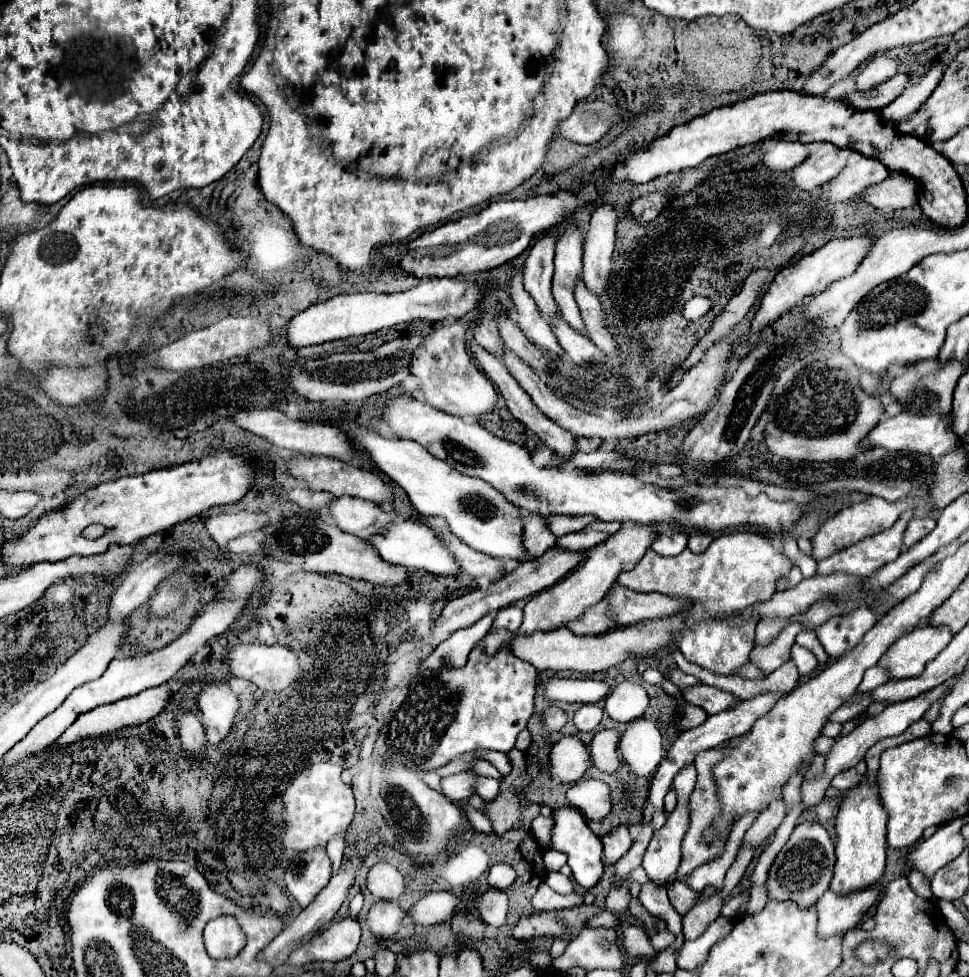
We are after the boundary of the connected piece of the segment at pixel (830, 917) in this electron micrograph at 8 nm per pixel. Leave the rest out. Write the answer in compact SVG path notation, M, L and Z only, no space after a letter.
M871 887L867 891L855 891L849 895L835 895L831 889L817 901L817 935L833 937L849 929L855 929L867 909L875 903L879 891Z

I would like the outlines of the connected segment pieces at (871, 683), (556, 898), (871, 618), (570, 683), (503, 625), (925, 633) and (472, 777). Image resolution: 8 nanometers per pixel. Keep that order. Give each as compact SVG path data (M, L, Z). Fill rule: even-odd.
M873 665L871 669L865 671L865 679L863 679L863 683L859 685L859 691L873 691L873 689L877 689L879 685L883 685L883 683L887 683L887 681L889 681L889 679L887 679L887 671L881 669L879 665Z
M541 883L537 893L533 895L533 907L537 911L559 911L583 904L583 895L572 892L571 895L559 895L547 883Z
M861 607L849 615L831 617L823 625L819 625L819 629L815 629L815 633L817 633L821 645L825 647L827 655L831 659L839 659L839 657L847 655L851 649L855 649L861 643L863 635L881 617L883 615L879 615L879 613L871 613L869 607Z
M551 677L545 683L545 697L551 701L569 703L597 703L603 699L603 681L595 679L559 679Z
M509 605L497 613L491 629L507 629L509 633L517 633L521 627L521 619L523 619L523 611L515 605Z
M943 625L917 627L907 633L907 637L895 641L895 645L891 645L891 649L887 649L887 653L881 657L879 665L889 669L889 677L893 679L919 677L925 665L933 661L951 639L951 629L943 629Z
M467 771L467 773L457 773L457 775L449 775L441 779L441 793L455 801L455 799L463 799L475 793L475 785L477 785L477 773L475 771Z

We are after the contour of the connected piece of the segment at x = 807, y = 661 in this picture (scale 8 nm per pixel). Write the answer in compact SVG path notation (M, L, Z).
M796 643L791 649L791 657L801 676L810 675L819 665L818 660L812 652Z

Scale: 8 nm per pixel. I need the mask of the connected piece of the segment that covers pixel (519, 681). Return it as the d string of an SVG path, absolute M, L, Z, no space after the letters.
M482 641L476 643L469 653L469 659L463 667L445 667L441 671L421 671L421 677L415 683L415 689L409 689L409 695L395 699L389 709L389 717L383 729L377 735L375 747L383 763L403 765L413 773L437 771L439 767L455 761L471 751L493 749L493 751L511 751L521 729L527 727L533 715L533 699L537 687L537 671L531 663L517 659L504 647L495 655L488 656L482 648Z

